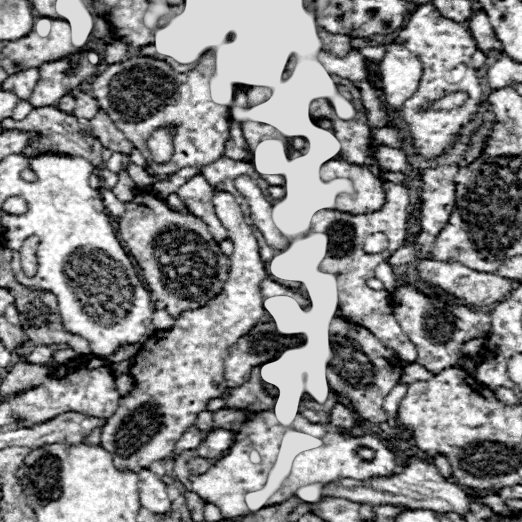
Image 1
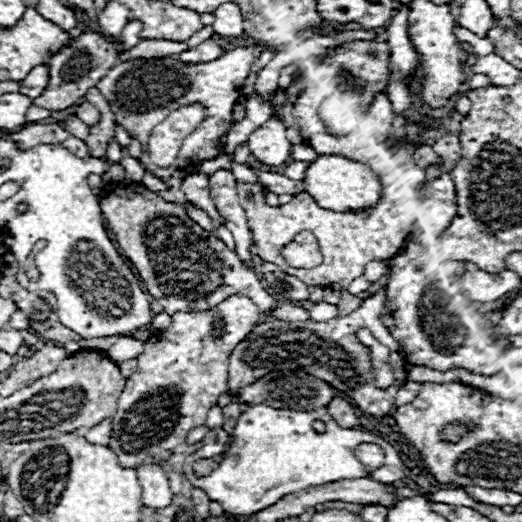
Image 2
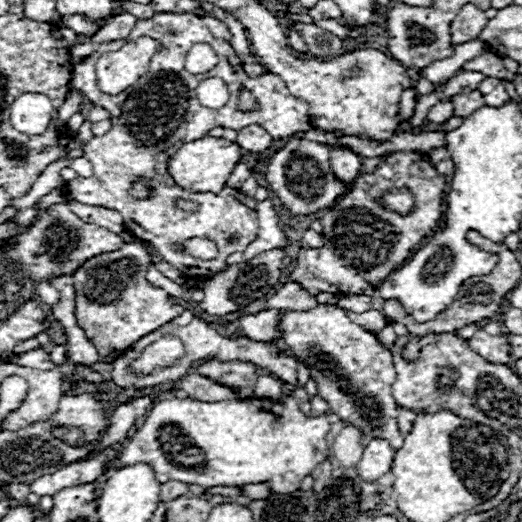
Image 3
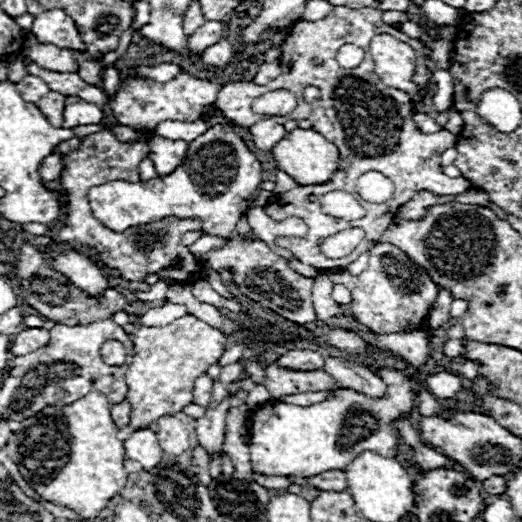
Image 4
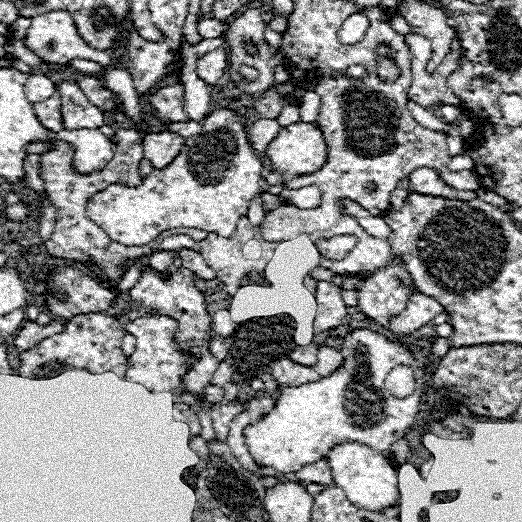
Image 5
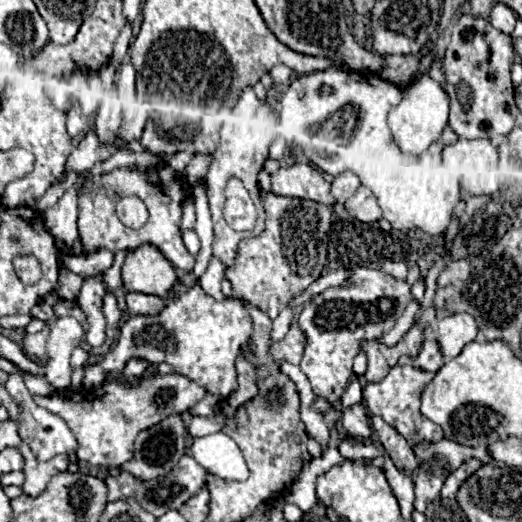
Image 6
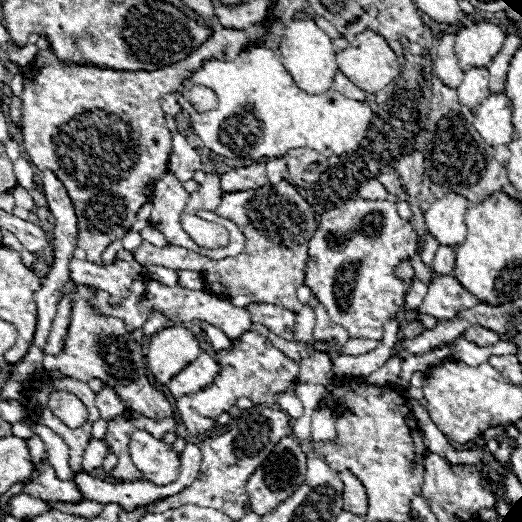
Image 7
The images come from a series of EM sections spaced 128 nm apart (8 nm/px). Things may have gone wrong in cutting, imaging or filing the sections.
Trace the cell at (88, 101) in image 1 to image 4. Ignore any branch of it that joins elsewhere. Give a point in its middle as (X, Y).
(78, 113)

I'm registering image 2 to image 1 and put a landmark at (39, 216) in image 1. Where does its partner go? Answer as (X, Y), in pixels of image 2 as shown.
(42, 220)

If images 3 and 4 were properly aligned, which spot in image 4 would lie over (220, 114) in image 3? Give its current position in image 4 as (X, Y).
(301, 114)

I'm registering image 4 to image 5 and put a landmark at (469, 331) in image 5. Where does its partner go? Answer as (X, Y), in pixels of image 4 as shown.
(469, 331)

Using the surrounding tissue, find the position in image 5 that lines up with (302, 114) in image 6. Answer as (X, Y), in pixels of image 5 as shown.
(388, 350)

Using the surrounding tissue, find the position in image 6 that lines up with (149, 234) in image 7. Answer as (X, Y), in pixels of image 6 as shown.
(194, 172)

